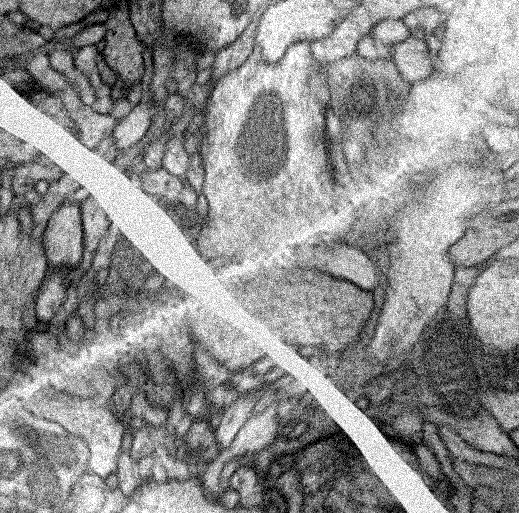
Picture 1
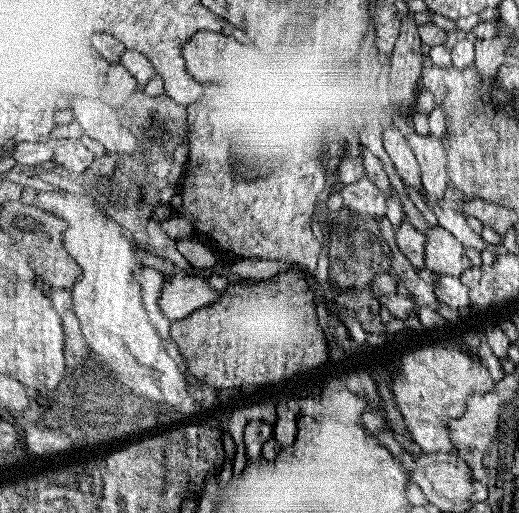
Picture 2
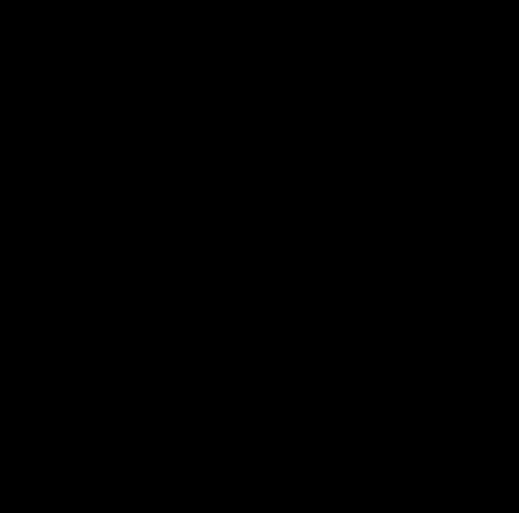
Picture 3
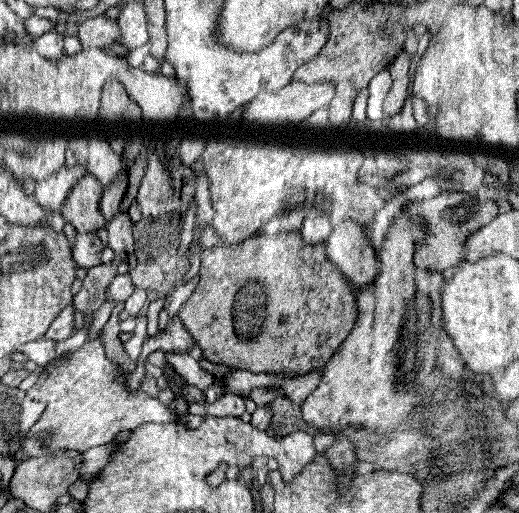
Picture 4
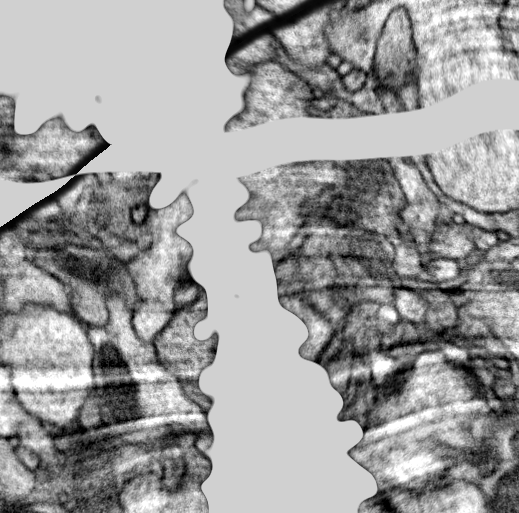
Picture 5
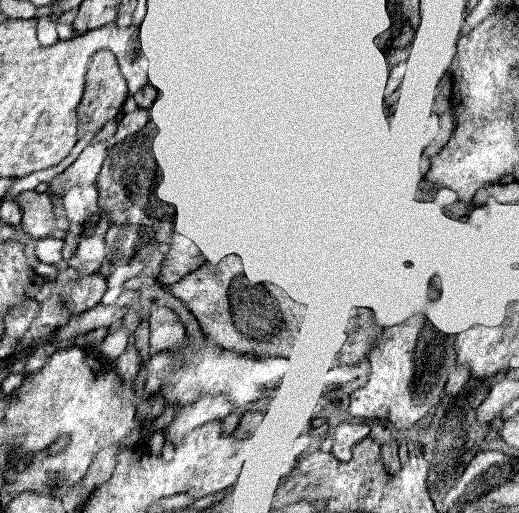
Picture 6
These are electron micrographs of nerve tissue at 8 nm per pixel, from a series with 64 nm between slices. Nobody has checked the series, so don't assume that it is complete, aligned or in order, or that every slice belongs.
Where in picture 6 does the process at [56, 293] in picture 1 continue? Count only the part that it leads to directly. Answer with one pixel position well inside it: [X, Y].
[49, 250]

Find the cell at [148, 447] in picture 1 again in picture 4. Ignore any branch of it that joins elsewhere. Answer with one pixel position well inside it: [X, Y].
[150, 387]

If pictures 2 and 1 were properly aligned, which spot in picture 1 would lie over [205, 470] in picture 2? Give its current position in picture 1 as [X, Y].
[300, 490]

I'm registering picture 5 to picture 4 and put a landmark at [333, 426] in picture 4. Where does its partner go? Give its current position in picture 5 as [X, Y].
[177, 425]

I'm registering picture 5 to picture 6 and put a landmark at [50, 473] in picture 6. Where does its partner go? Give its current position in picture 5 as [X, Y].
[444, 473]

